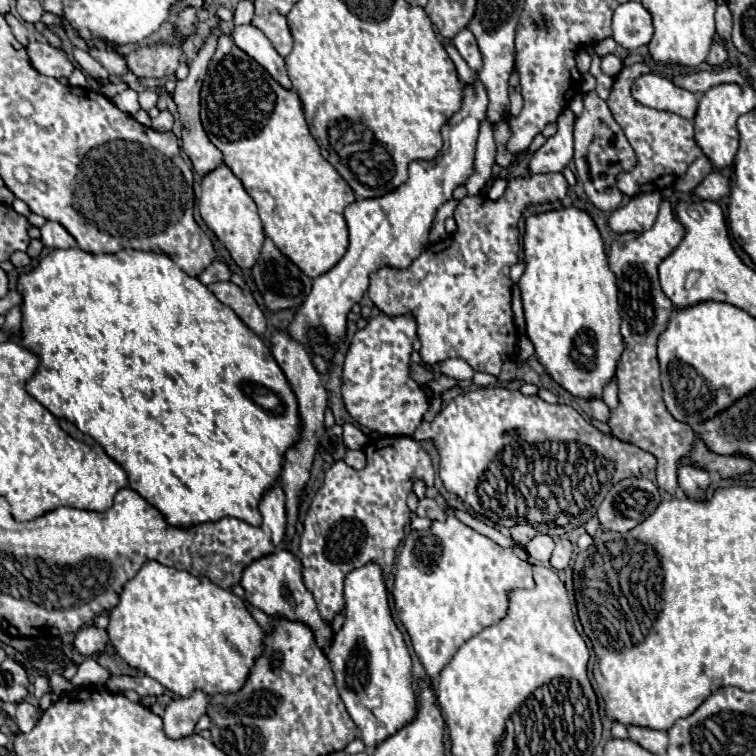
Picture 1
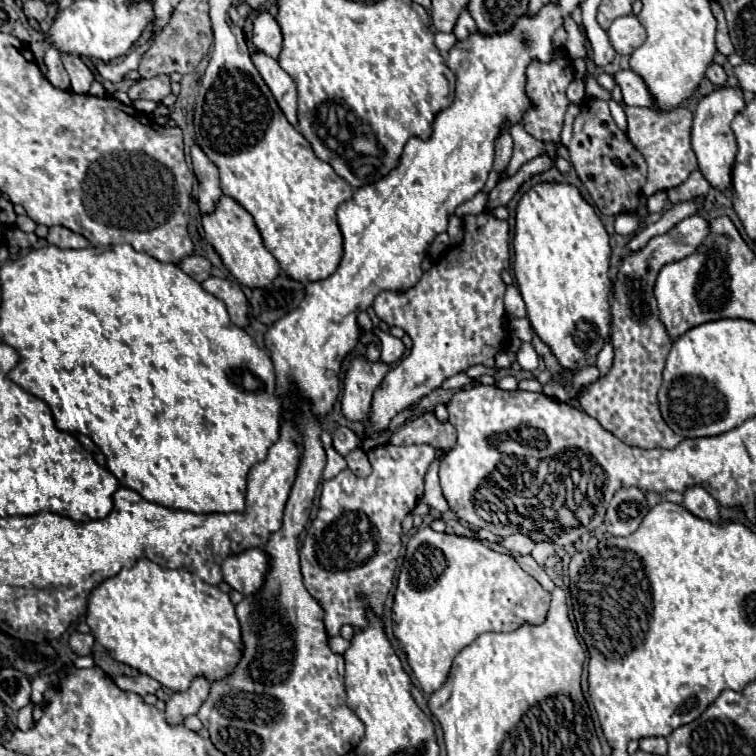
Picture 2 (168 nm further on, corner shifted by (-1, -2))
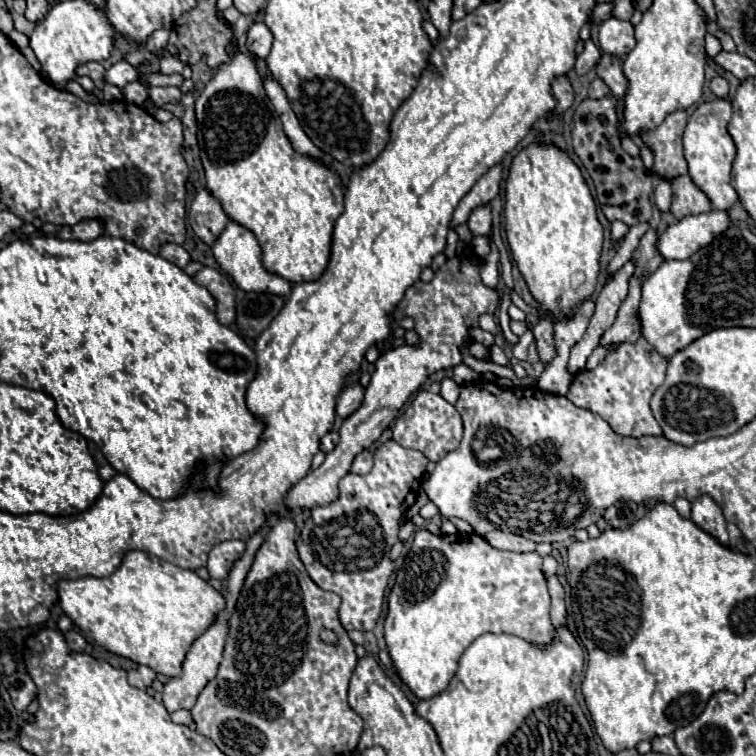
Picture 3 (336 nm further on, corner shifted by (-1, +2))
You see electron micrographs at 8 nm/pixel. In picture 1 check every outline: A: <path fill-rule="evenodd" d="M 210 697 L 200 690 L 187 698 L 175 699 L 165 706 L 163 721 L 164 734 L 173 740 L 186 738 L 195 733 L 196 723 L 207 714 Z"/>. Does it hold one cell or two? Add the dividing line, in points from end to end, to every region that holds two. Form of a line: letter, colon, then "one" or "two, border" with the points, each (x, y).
A: one

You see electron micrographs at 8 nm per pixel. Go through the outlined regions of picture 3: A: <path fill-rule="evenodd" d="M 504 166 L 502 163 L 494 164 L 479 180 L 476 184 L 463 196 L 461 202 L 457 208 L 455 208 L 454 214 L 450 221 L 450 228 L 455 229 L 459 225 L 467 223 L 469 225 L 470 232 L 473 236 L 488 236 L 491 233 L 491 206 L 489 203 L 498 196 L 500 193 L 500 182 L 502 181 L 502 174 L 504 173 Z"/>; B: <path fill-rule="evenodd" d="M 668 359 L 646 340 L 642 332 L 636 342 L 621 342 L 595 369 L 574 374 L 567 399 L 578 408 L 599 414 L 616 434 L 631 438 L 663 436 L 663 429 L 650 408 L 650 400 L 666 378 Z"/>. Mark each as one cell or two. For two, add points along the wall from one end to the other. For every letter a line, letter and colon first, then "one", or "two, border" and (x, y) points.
A: two, border (488, 203), (478, 205), (468, 215), (466, 222)
B: one

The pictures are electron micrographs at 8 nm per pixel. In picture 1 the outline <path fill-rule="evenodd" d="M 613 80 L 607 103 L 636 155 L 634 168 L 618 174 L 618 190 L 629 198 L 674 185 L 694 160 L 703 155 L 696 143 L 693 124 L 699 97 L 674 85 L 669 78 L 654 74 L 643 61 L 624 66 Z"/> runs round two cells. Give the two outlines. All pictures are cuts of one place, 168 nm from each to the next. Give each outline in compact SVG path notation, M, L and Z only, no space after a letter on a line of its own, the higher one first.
M641 61L631 66L624 66L622 70L613 77L613 85L607 99L612 117L630 143L630 147L636 155L636 164L630 171L618 174L616 185L624 198L637 196L646 192L662 191L674 183L686 173L688 167L703 155L702 149L696 143L693 121L688 121L668 111L656 110L649 106L638 103L632 96L632 85L643 74L653 71L648 64Z
M654 73L643 74L634 81L632 96L644 106L671 112L688 121L693 121L698 110L697 95L674 85L669 78Z

